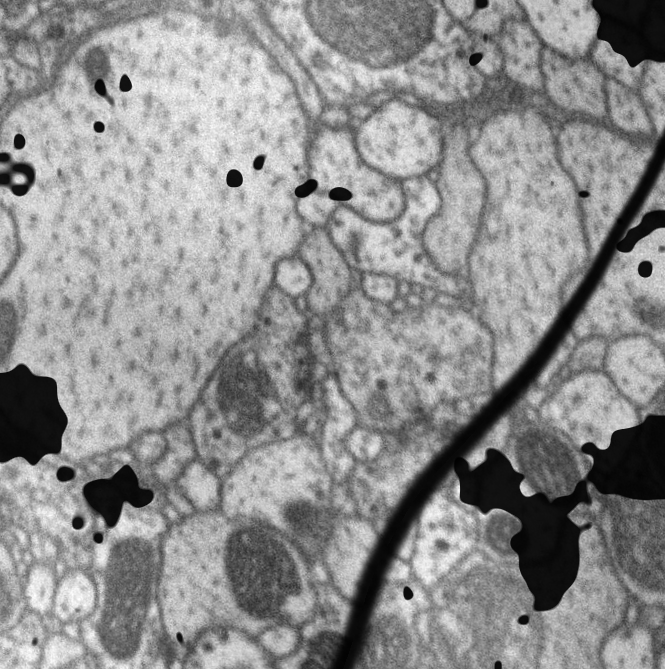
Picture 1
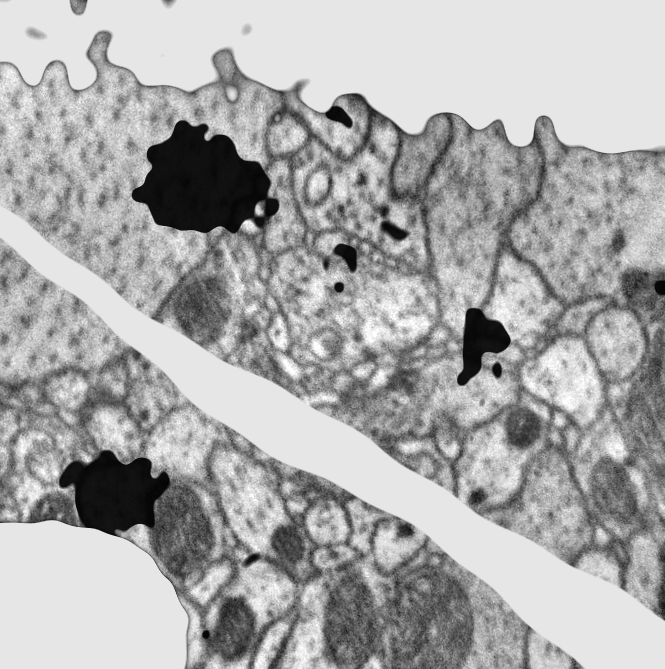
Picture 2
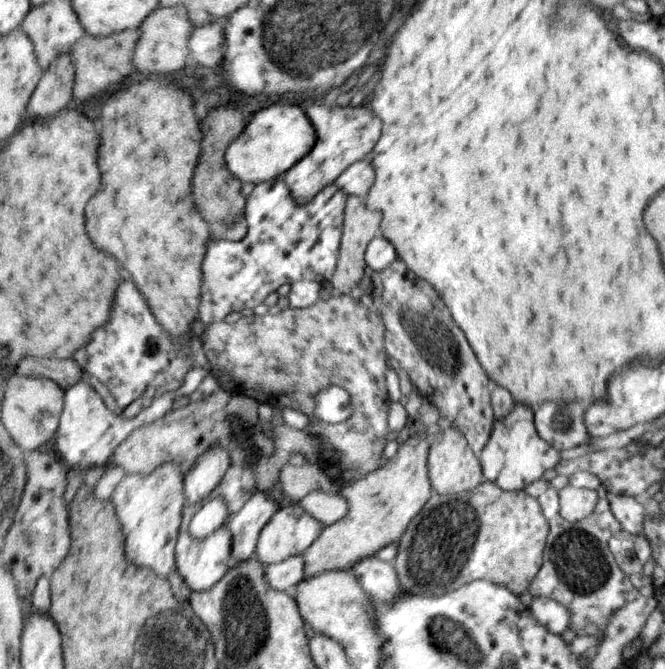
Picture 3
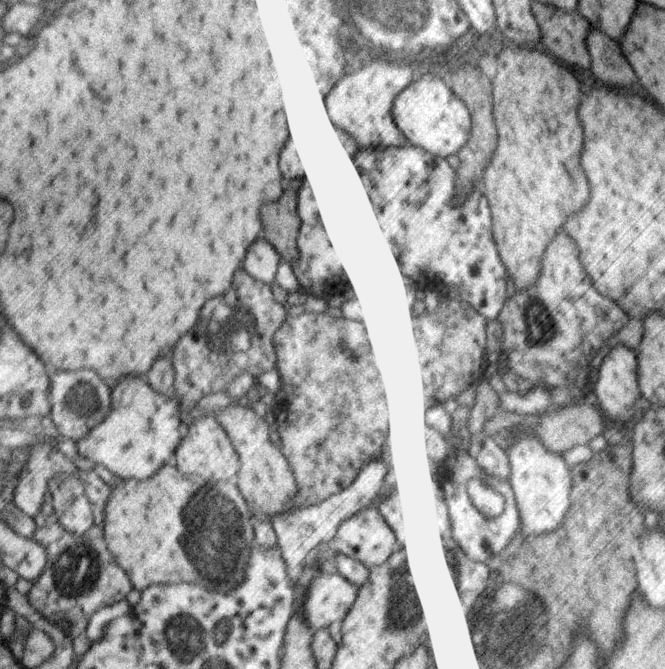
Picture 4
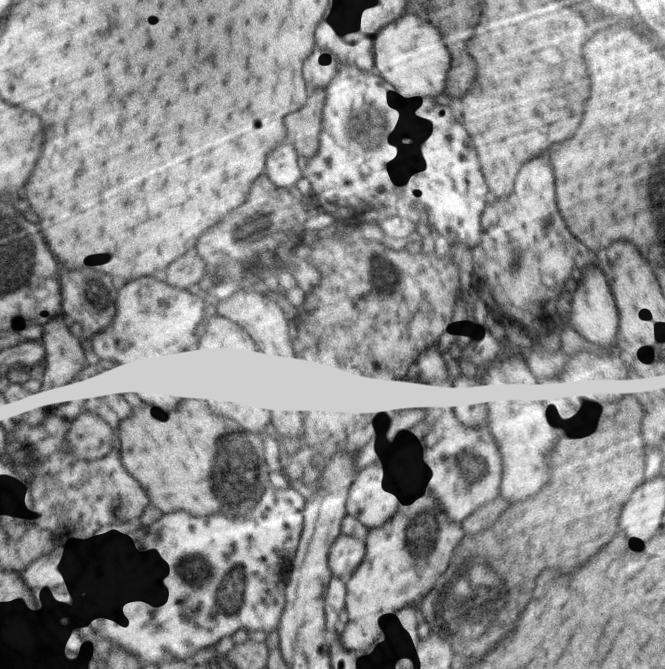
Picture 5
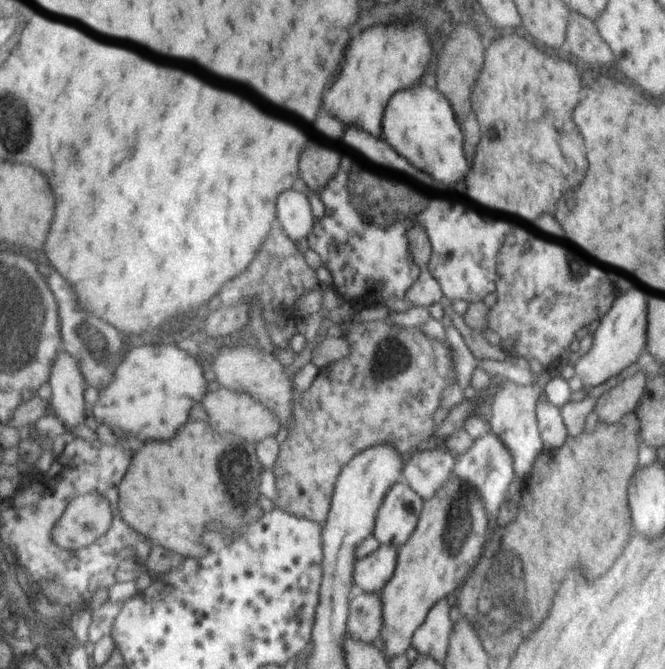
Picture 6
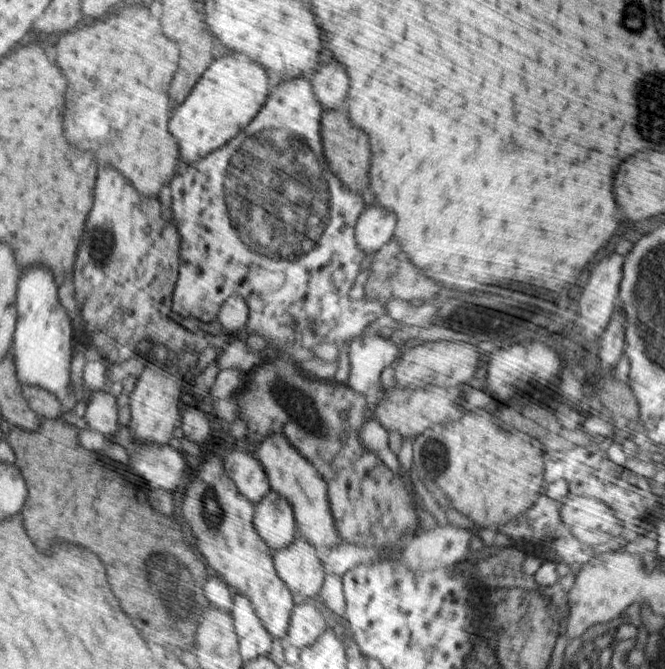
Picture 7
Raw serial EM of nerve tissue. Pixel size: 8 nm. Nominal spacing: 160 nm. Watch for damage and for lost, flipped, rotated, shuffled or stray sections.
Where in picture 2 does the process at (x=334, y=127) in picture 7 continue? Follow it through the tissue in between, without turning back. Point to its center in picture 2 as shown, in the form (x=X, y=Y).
(x=287, y=229)

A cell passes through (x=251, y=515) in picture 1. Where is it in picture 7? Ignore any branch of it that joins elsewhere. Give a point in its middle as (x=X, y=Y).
(x=407, y=411)

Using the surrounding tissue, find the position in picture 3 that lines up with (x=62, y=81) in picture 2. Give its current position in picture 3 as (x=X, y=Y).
(x=578, y=124)

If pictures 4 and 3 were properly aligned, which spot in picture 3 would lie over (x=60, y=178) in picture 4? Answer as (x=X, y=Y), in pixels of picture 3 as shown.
(x=591, y=168)

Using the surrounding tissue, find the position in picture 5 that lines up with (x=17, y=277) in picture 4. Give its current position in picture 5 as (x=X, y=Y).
(x=33, y=204)

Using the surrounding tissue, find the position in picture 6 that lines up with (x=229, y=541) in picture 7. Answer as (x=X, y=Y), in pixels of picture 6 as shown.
(x=452, y=526)

